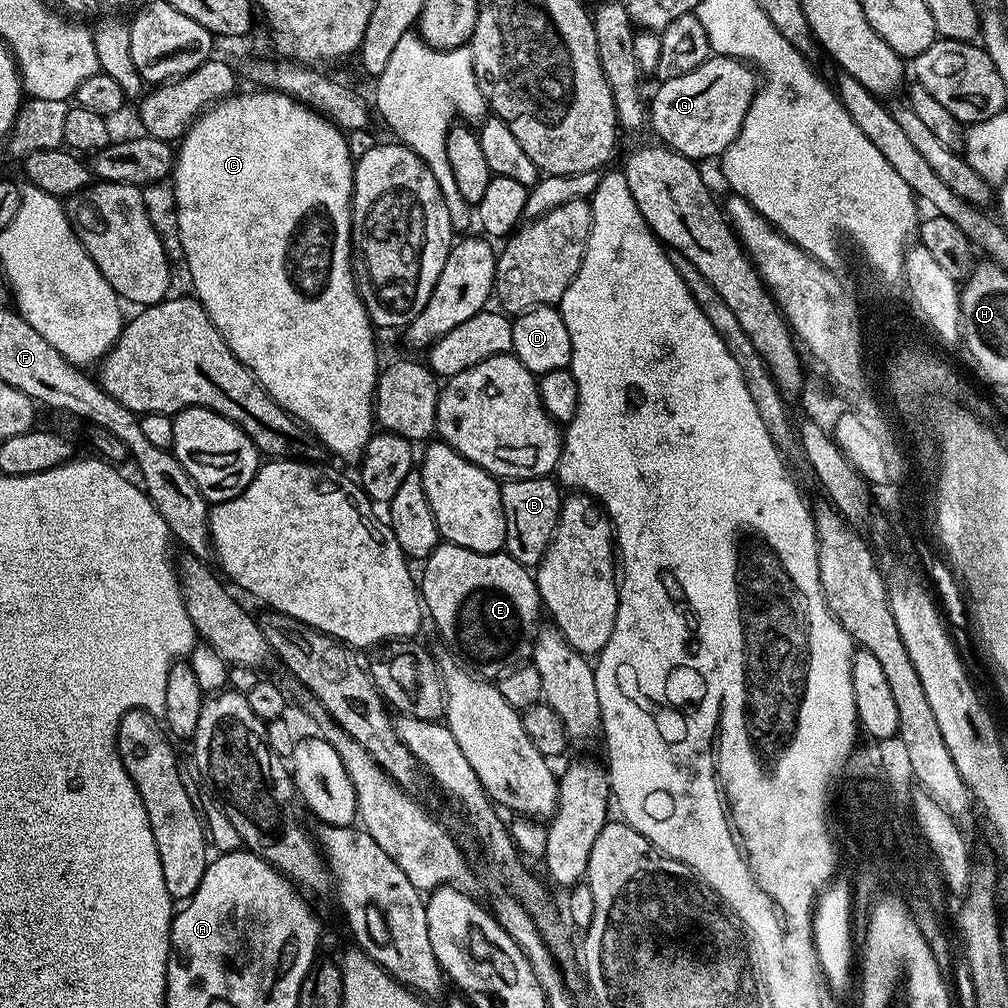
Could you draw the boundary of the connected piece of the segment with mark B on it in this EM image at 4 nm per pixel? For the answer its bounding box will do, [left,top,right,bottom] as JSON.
[500,476,562,566]

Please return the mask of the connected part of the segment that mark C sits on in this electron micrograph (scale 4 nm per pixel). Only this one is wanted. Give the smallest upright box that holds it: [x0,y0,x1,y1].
[170,90,378,462]

